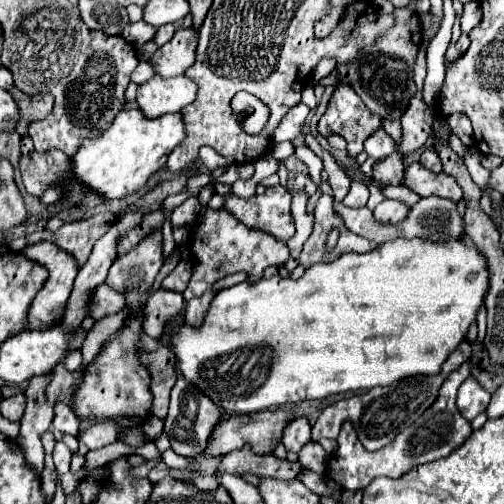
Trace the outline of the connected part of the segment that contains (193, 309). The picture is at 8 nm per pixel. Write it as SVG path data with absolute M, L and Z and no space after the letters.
M205 293L203 297L195 297L187 303L187 311L185 311L185 325L189 327L201 327L203 319L205 319L205 311L209 309L209 303L213 299L213 293Z

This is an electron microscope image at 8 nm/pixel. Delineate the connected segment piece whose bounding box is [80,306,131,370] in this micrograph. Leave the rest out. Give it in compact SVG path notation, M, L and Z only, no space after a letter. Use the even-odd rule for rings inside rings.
M126 306L119 313L104 317L94 324L80 350L83 357L83 362L80 366L81 370L84 370L87 365L94 361L103 343L123 326L129 313L131 313L131 307Z

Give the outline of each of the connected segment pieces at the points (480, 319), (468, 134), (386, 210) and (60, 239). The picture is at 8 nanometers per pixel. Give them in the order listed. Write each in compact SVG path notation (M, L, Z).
M485 305L479 309L479 315L477 315L476 322L478 327L478 336L476 341L478 343L482 343L485 338L487 328L487 310Z
M451 113L449 117L447 117L447 123L449 123L449 127L451 127L451 131L463 141L463 145L473 145L475 141L473 141L473 131L471 131L471 121L469 121L469 117L465 117L463 113Z
M385 199L383 203L379 203L373 211L375 219L381 223L399 223L409 215L409 205L405 205L403 201L397 199Z
M99 213L91 219L83 219L83 221L73 221L73 223L65 223L61 229L57 229L55 233L43 229L43 231L35 231L31 235L27 235L27 243L39 243L39 241L51 241L57 247L61 247L63 251L67 251L69 255L75 257L79 269L87 263L87 257L93 249L93 243L105 235L105 231L111 225L111 215L109 213Z

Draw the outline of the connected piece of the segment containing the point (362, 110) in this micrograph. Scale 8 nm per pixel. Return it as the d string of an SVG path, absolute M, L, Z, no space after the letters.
M339 85L329 101L317 129L321 135L341 135L347 141L347 151L357 157L363 151L363 141L381 127L381 119L371 115L365 103L349 85Z

